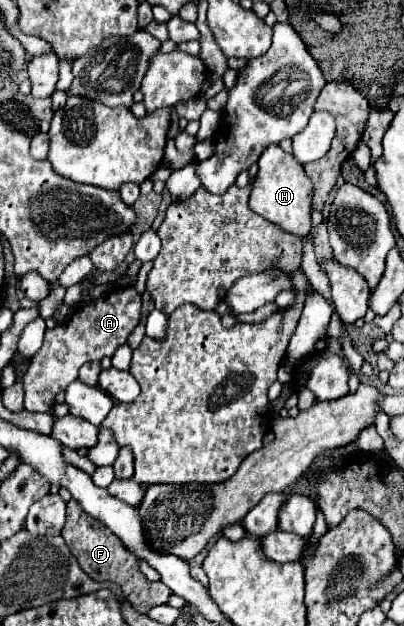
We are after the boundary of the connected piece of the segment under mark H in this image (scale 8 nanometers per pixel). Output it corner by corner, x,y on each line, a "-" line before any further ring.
268,145
258,159
258,173
252,181
250,209
262,215
266,221
276,223
284,231
298,237
310,231
310,203
312,203
312,181
306,177
304,167
294,159
292,153
280,149
280,145

